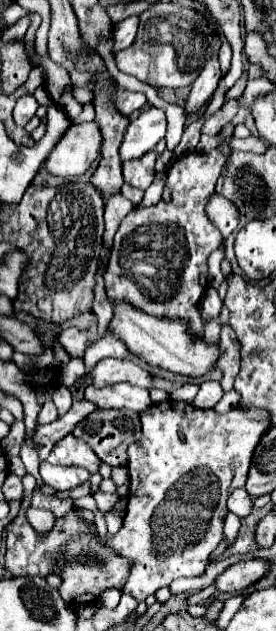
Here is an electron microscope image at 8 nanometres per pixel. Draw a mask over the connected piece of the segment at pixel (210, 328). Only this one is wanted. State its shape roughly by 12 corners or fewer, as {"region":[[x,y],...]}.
{"region":[[206,320],[204,338],[208,342],[220,342],[220,320]]}

